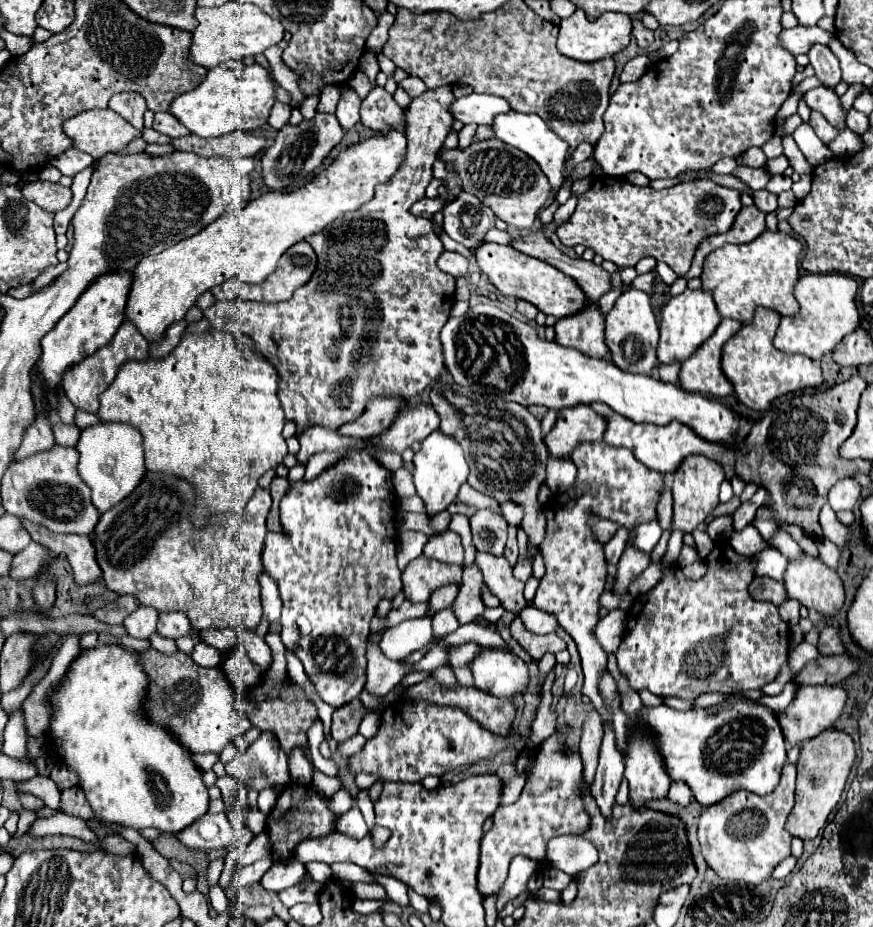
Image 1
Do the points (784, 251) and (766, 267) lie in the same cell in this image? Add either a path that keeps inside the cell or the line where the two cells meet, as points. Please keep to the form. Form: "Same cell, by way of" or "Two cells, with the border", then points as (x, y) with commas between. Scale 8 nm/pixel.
Same cell, by way of (766, 264)

